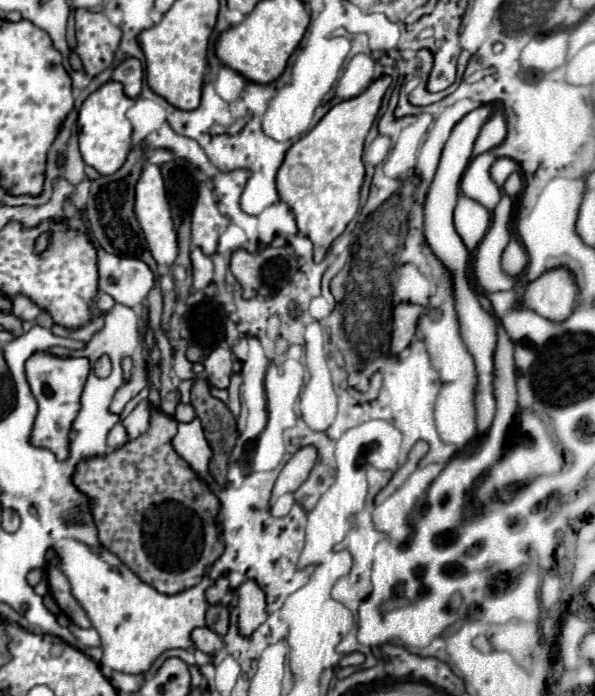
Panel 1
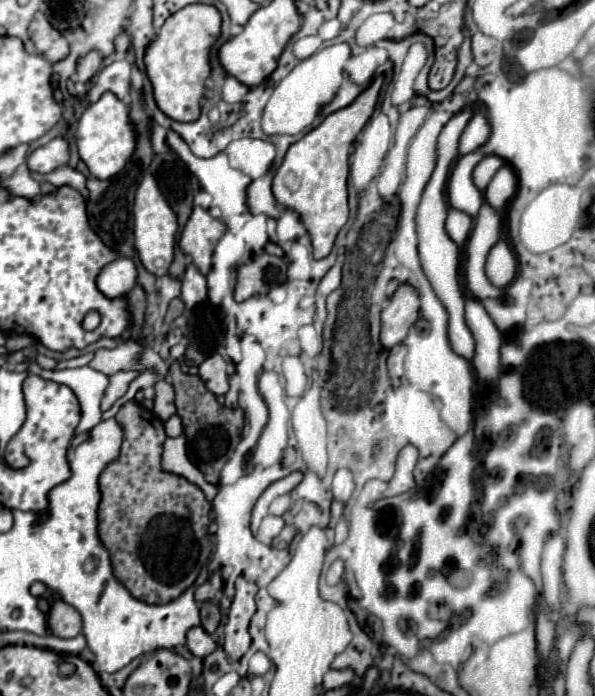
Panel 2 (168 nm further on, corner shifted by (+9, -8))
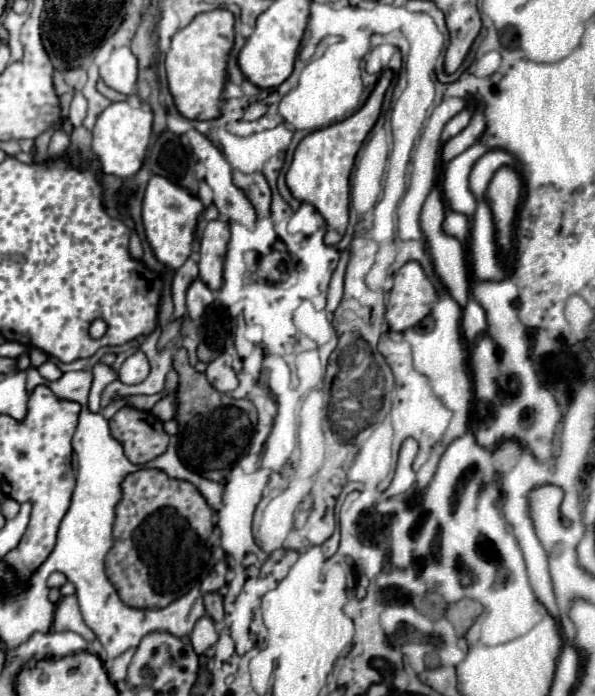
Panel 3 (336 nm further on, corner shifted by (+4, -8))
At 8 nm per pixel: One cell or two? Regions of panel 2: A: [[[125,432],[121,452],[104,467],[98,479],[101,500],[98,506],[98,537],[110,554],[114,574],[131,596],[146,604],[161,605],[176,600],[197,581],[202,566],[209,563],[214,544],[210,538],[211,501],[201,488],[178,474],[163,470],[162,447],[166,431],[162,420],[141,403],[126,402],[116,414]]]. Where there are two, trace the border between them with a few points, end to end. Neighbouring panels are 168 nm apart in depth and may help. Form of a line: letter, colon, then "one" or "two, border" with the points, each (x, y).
A: one

